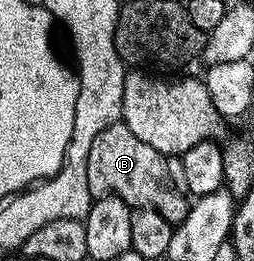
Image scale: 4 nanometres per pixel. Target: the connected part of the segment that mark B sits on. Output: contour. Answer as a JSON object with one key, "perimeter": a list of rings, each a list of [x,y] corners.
{"perimeter":[[[117,121],[91,142],[87,158],[87,186],[90,197],[100,198],[115,195],[130,209],[154,208],[163,218],[173,220],[187,200],[178,189],[173,187],[165,174],[165,161],[161,153],[140,141],[124,121]]]}

